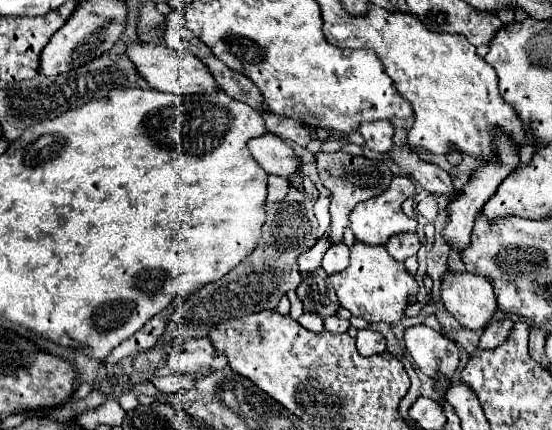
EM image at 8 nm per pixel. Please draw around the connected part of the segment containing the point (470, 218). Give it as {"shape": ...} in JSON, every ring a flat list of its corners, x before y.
{"shape":[[505,135,497,137,497,143,495,143,495,149,497,149,497,157,499,161,497,163,483,163,483,167,479,167,471,179,465,183,465,187,461,189,461,195,451,201,447,205,447,227,445,227,445,237,451,245,451,249,465,249,469,245,469,235,471,235,471,229,473,229,473,223,475,223,475,217,479,215,479,211,483,209,483,205,489,201,489,197,493,197,495,189,499,187,499,183,513,171,517,169,517,163,519,163,519,155,517,155,517,147,507,141]]}

